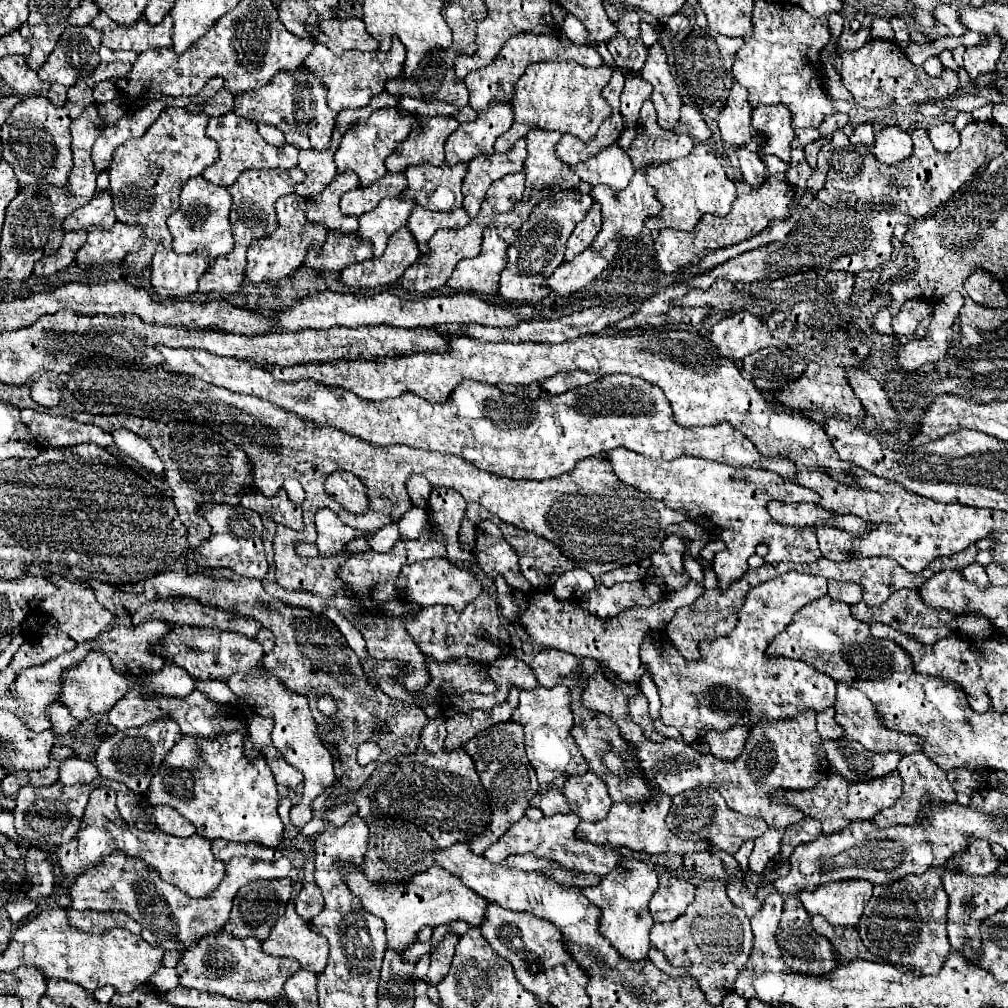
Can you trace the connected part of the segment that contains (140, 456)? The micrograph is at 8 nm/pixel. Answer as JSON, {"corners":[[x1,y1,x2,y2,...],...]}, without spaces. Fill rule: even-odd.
{"corners":[[119,429,119,431,113,431,113,439,115,439,115,445,129,457,133,457,135,461,139,461,147,471,155,471,155,473,164,474,164,466,161,463,161,459,157,457,155,449,141,437,137,437,135,433,127,431,127,429]]}

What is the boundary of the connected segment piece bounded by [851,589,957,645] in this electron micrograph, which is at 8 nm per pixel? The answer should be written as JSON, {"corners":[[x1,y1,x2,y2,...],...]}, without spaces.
{"corners":[[901,589,877,607,869,607,863,601,859,601,851,607,851,613,853,613,853,619,857,619,857,621,865,621,867,625,873,625,873,623,889,625,889,627,893,627,893,629,897,629,905,635,911,635,913,639,917,639,925,645,933,645,939,639,945,639,945,637,957,633,957,621,953,617,953,613,945,613,945,611,925,607,925,603,921,601,917,589]]}

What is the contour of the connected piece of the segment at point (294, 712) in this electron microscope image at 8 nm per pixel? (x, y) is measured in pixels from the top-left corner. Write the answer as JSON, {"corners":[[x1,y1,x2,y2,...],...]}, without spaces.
{"corners":[[171,627,169,635,165,635,161,641,151,645,151,651,159,657,165,657,169,663,183,667,193,679,217,679,227,683,227,687,241,699,247,699,249,707,261,717,271,717,275,721,273,729,273,745,281,751,285,761,299,769,305,775,303,781,303,799,290,810,290,819,297,829,301,829,309,822,313,810,309,805,313,799,327,787,335,785,335,771,333,771,333,759,331,753,325,749,323,741,317,737,317,723,311,717,309,701,289,691,277,677,267,677,267,673,261,667,263,649,255,639,241,637,241,633,229,633,221,629,209,629,209,627]]}

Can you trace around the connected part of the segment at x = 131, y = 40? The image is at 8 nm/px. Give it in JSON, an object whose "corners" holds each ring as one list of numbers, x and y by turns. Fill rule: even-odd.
{"corners":[[99,13,93,21,91,27,101,31,101,43,109,49,131,49,135,53,143,53,147,49,171,49,171,29,173,29,173,19,167,15,159,25,149,25,145,19,139,19,131,27,119,27,115,21,111,21,105,13]]}

